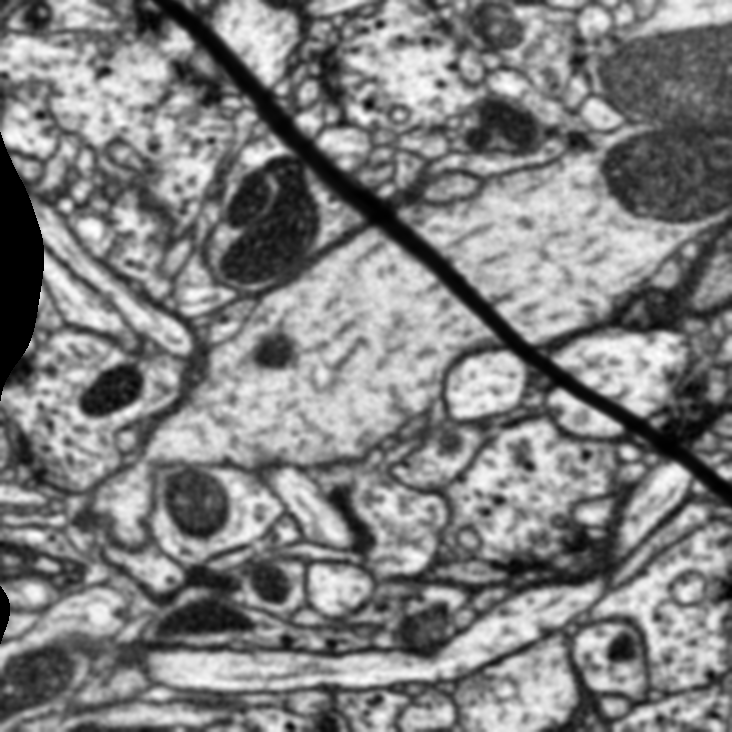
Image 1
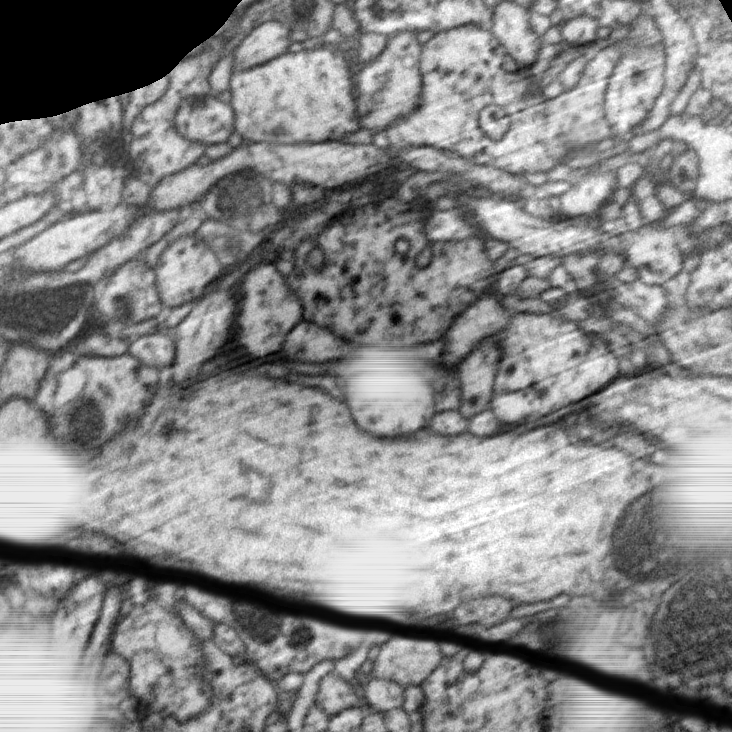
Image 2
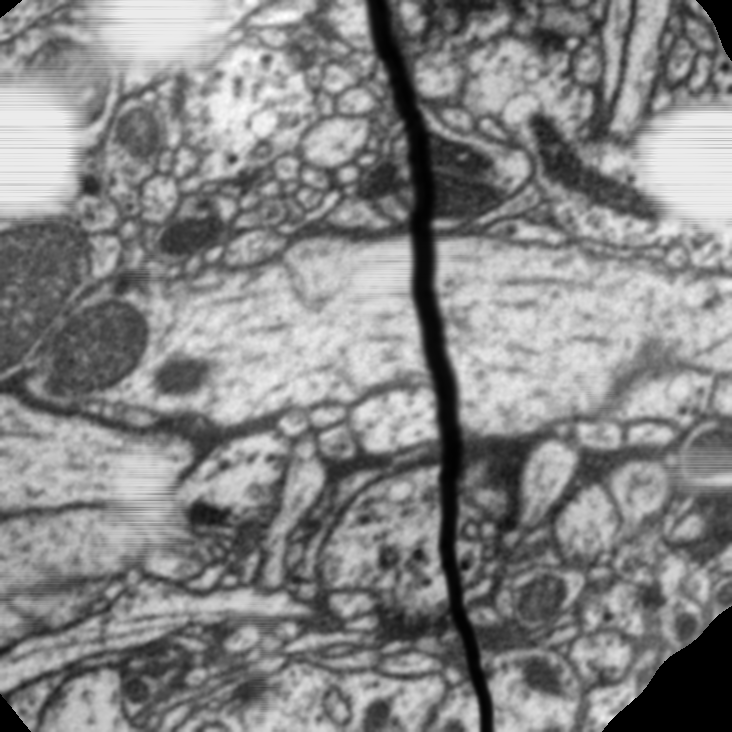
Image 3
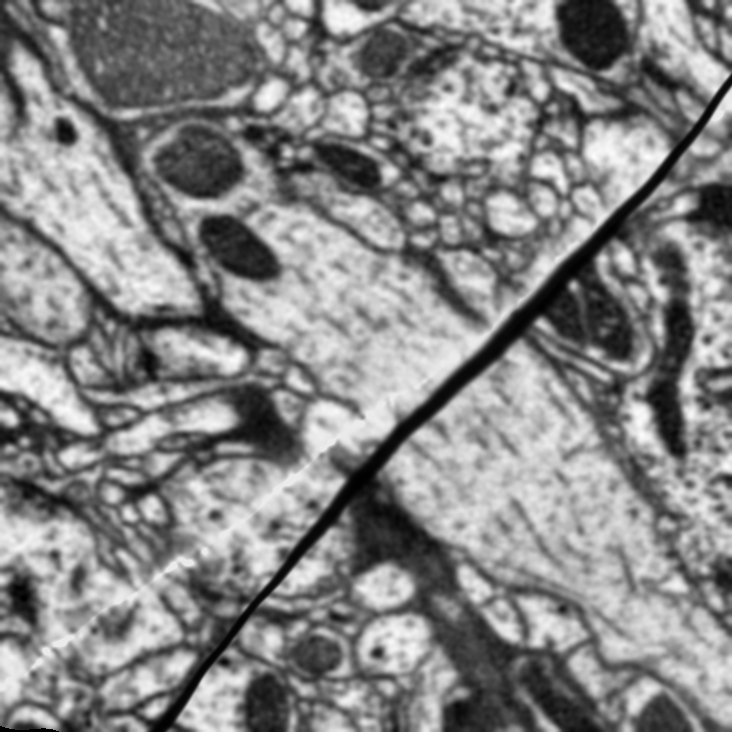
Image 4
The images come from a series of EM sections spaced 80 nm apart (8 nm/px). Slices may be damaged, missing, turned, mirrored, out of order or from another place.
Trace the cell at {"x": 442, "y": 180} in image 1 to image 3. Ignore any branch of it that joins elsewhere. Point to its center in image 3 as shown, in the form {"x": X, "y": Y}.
{"x": 249, "y": 247}

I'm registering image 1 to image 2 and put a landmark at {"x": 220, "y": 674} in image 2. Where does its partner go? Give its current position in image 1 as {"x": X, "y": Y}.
{"x": 190, "y": 181}

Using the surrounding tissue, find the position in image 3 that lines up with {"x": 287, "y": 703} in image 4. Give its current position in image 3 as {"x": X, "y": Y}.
{"x": 558, "y": 660}

